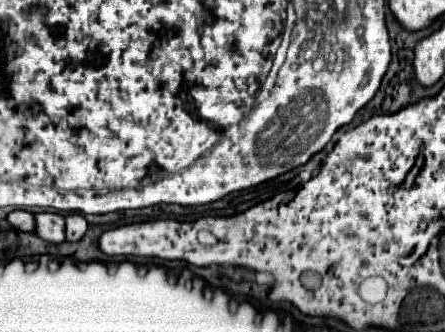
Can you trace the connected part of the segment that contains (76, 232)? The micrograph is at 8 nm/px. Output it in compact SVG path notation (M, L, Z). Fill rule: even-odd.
M68 214L64 220L66 220L66 240L68 242L78 242L86 232L88 222L80 214Z

